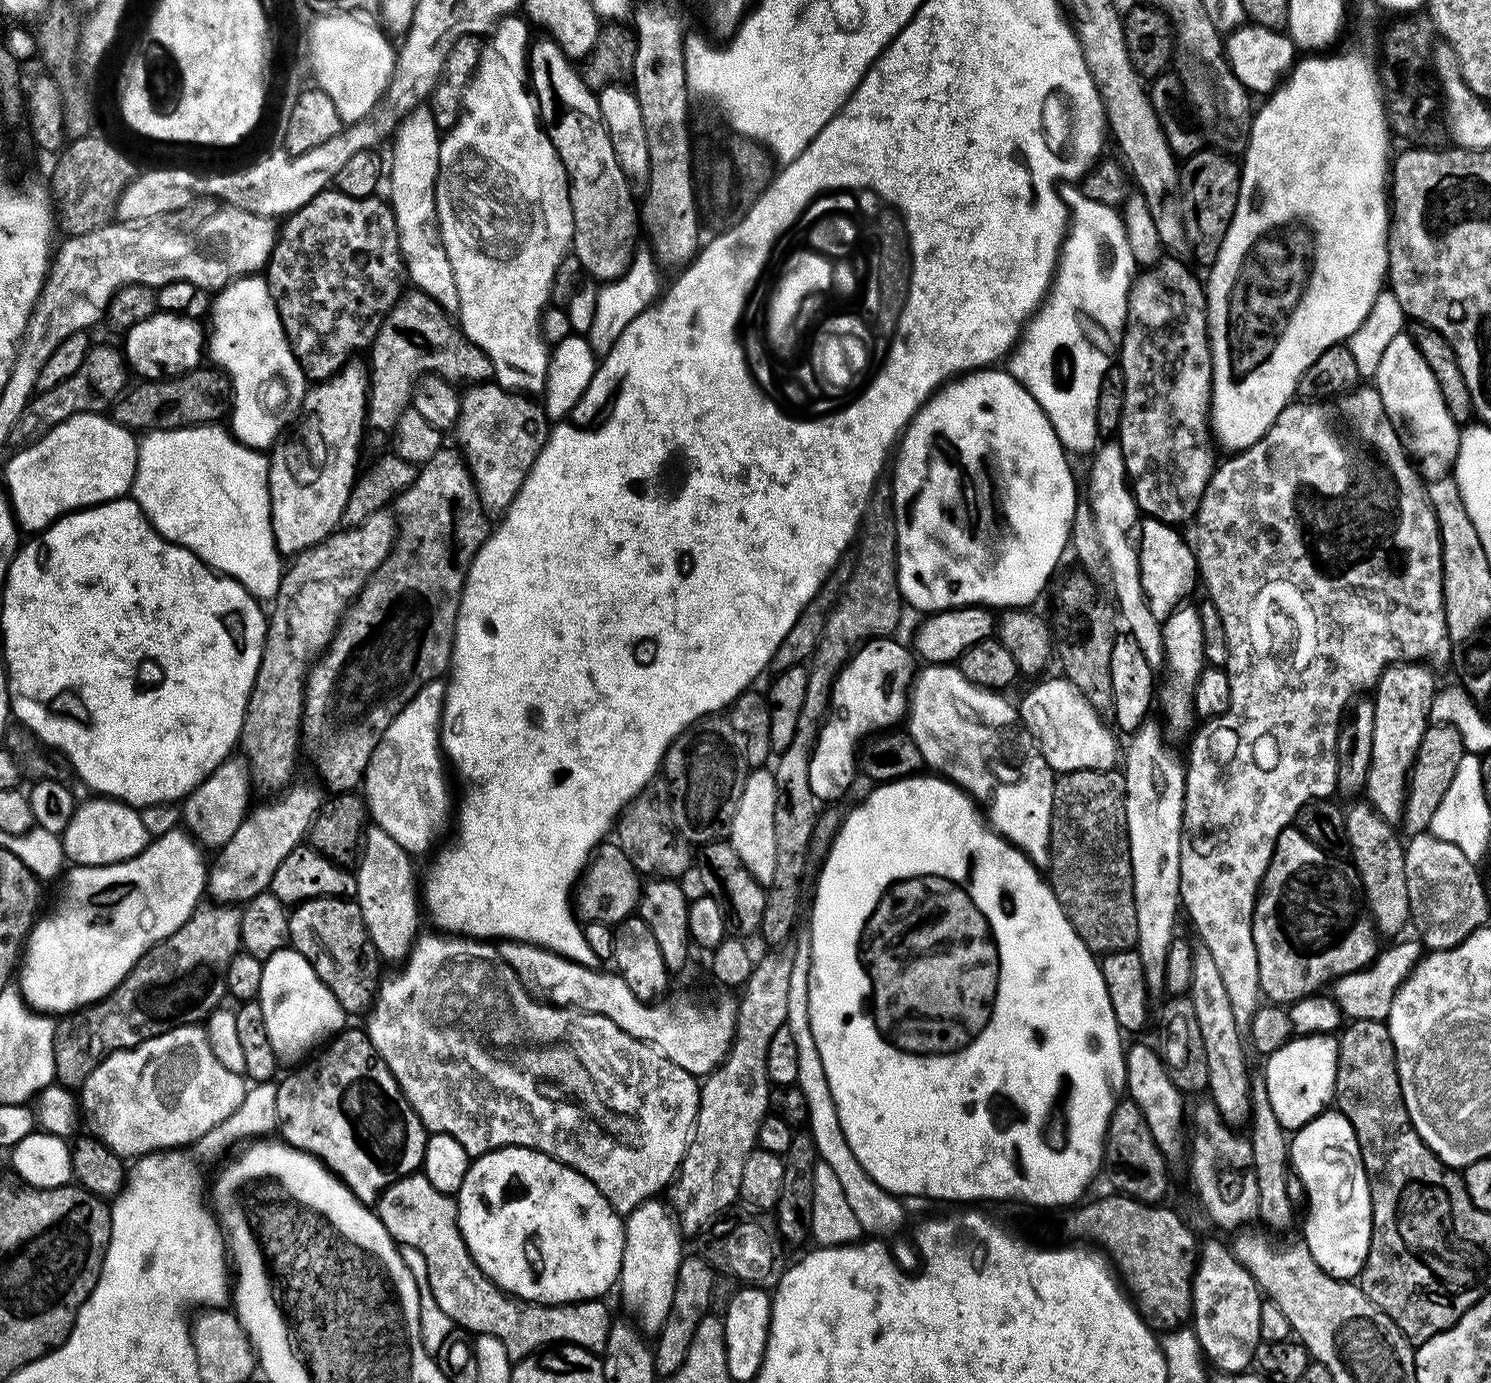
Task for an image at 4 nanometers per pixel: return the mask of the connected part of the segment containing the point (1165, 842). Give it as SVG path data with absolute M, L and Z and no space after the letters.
M1148 718L1141 724L1137 732L1131 733L1127 737L1128 749L1122 752L1122 775L1124 777L1124 813L1126 814L1126 826L1128 827L1128 849L1130 850L1130 862L1132 863L1132 881L1134 882L1134 906L1138 914L1138 938L1134 951L1142 958L1142 966L1144 967L1144 977L1148 983L1149 989L1160 990L1164 987L1164 971L1166 970L1166 954L1170 950L1174 939L1172 931L1176 928L1176 911L1181 911L1180 902L1180 838L1182 835L1182 821L1184 819L1184 769L1185 765L1180 764L1172 757L1170 749L1164 745L1165 733L1162 731L1161 725Z

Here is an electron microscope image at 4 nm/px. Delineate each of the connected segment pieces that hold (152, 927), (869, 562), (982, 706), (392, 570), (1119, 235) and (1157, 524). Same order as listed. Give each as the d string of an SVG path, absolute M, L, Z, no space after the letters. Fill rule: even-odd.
M168 830L157 835L147 848L129 860L97 868L76 866L71 869L73 872L64 884L56 909L33 923L22 952L18 989L28 1008L40 1014L67 1014L109 996L158 941L174 934L174 930L192 917L206 892L205 853L187 831L179 831Z
M880 482L868 501L868 507L864 509L864 518L860 521L858 529L858 545L860 549L854 552L856 564L840 599L832 606L832 613L826 618L826 626L820 635L818 646L812 652L810 663L807 665L808 681L806 682L806 698L802 702L802 710L798 714L798 726L796 737L786 746L784 752L779 753L780 760L774 767L776 777L776 805L774 806L774 842L778 854L778 870L774 870L774 882L766 885L766 906L762 909L762 922L758 929L758 936L768 943L768 946L780 946L784 939L791 934L796 926L796 918L800 914L800 891L804 888L804 860L808 845L811 843L812 826L816 821L818 801L810 790L808 774L808 760L812 756L812 745L816 743L821 724L828 715L830 701L832 699L832 685L845 664L852 659L852 653L864 643L865 640L888 638L900 624L900 608L902 609L902 597L900 587L896 581L896 515L892 509L892 485L888 482Z
M928 664L924 666L921 672L919 669L919 671L915 673L914 679L910 685L910 695L906 709L906 731L908 735L911 736L916 749L922 754L925 765L927 765L933 773L943 776L945 780L952 781L956 787L968 793L982 809L983 815L986 817L987 823L990 825L992 831L996 832L999 836L1003 836L1009 844L1013 844L1016 848L1019 848L1033 864L1044 866L1048 863L1054 773L1052 767L1049 766L1046 762L1046 758L1040 752L1040 746L1037 744L1036 739L1028 733L1028 729L1025 728L1023 720L1020 719L1017 705L1015 703L1011 704L1004 696L1007 695L990 688L979 688L978 685L971 684L971 682L960 673L959 667L953 666L952 664Z
M441 446L434 458L419 469L413 484L396 496L396 543L382 566L378 566L360 595L352 601L352 607L344 613L328 647L308 669L304 685L302 744L308 747L308 756L320 775L319 783L325 789L328 787L329 793L353 791L363 781L366 766L386 726L394 722L406 702L410 702L422 686L441 679L452 663L452 643L456 641L456 619L464 584L478 550L490 535L490 518L484 513L476 493L468 462L455 447L452 448Z
M1074 186L1063 187L1060 193L1061 200L1069 210L1069 229L1061 244L1056 274L1042 307L1028 321L1016 341L1006 368L1038 402L1052 423L1060 445L1072 454L1088 454L1098 444L1096 421L1092 418L1096 386L1100 375L1113 367L1114 353L1124 337L1124 326L1128 323L1128 292L1132 289L1138 265L1134 254L1130 254L1124 219L1115 209L1091 201ZM1104 251L1108 251L1108 268L1104 265ZM1066 340L1074 360L1082 362L1082 376L1078 378L1086 378L1088 370L1092 384L1092 390L1088 392L1092 394L1086 398L1060 392L1056 386L1052 386L1052 354Z
M1144 518L1138 524L1138 551L1140 554L1140 577L1144 597L1148 599L1148 609L1163 622L1175 608L1181 607L1184 600L1198 584L1196 554L1191 543L1179 536L1177 529L1160 520Z

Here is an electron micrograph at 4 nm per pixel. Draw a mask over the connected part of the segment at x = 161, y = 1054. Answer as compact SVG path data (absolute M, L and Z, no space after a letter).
M180 1024L142 1042L137 1048L111 1052L84 1080L78 1092L78 1104L83 1115L84 1112L88 1115L88 1124L93 1128L89 1129L97 1140L121 1158L141 1158L161 1150L180 1150L183 1144L195 1145L242 1106L245 1091L245 1077L226 1070L226 1066L214 1058L207 1031L200 1024Z

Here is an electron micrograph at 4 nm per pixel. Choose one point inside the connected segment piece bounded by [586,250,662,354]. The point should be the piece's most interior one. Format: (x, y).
(620, 301)

